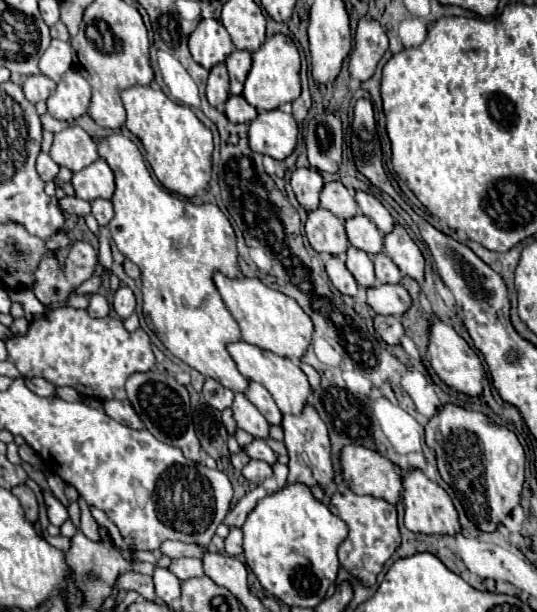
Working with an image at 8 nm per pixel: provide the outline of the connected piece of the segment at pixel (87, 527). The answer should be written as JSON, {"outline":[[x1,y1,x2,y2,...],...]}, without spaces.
{"outline":[[80,499,78,505,80,505,80,511,82,511,82,523,80,523,82,533,84,533,86,537,94,539,94,541,100,541,100,537,98,537,98,527,96,527,96,519,92,517,88,503,86,503,84,499]]}

